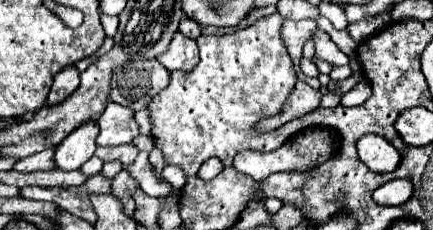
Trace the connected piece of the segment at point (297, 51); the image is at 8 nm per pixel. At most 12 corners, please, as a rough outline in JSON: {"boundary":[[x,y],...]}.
{"boundary":[[286,19],[282,39],[286,43],[298,79],[320,87],[300,71],[302,47],[312,37],[316,21]]}

